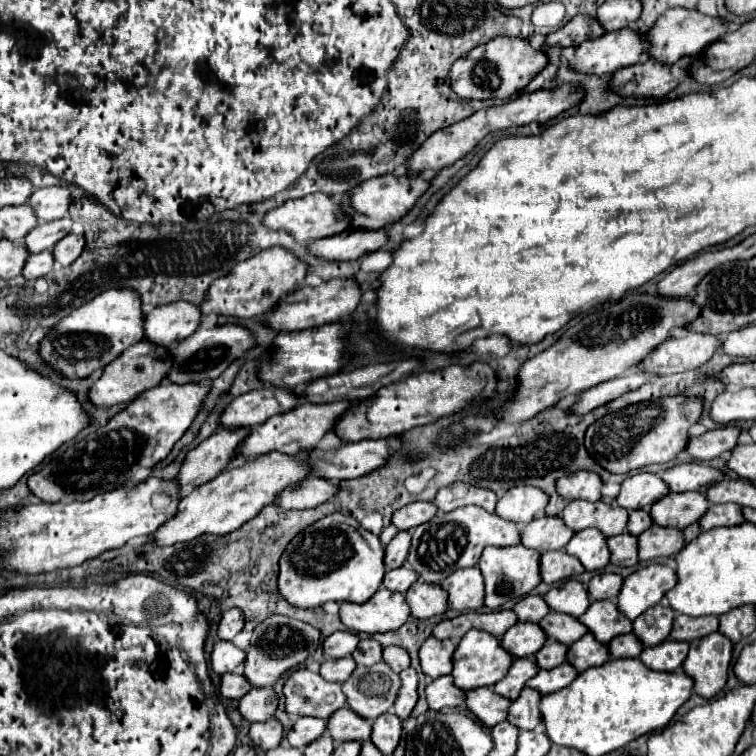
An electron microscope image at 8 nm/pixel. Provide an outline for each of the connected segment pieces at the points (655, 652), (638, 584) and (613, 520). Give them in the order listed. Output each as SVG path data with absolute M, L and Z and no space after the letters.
M665 640L653 648L645 648L639 656L639 660L657 672L675 672L681 668L683 660L687 658L689 644L687 642L673 642Z
M651 564L641 568L625 578L623 588L619 592L617 608L629 618L635 620L647 608L661 602L667 590L677 584L675 570L663 564Z
M573 500L561 512L561 520L573 532L579 532L585 528L597 528L607 538L625 532L627 516L629 512L625 508L619 508L617 504L605 504L601 500L597 502Z

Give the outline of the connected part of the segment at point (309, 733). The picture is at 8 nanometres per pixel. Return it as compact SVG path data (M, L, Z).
M297 718L293 728L287 732L287 740L293 748L303 750L309 742L317 740L325 732L325 720L313 718Z

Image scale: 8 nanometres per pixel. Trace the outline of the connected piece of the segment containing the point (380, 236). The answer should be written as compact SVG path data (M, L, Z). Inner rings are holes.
M347 228L335 236L307 244L307 250L317 258L335 262L335 260L357 260L369 252L379 250L383 244L387 244L385 230L361 232Z

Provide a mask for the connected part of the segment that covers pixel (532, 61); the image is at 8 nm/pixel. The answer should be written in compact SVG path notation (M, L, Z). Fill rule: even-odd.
M493 38L483 46L473 48L469 54L459 58L449 70L449 84L461 98L473 100L505 100L519 94L527 80L539 74L547 64L547 56L541 50L529 46L521 38Z

